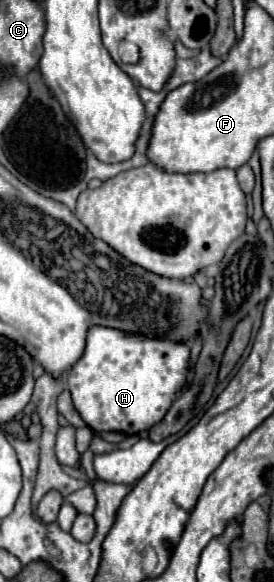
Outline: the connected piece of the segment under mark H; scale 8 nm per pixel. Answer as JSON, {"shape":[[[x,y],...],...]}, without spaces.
{"shape":[[[92,326],[84,356],[68,372],[66,382],[76,410],[94,432],[114,430],[130,436],[150,430],[164,418],[186,384],[188,358],[188,344],[144,340],[144,336]]]}

